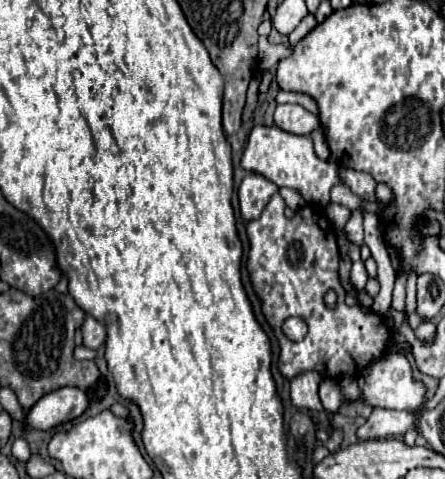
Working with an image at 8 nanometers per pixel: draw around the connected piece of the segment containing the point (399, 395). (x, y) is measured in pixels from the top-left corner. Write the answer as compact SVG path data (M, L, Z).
M400 353L384 355L378 363L372 363L358 379L362 389L362 399L370 407L384 407L384 409L418 409L424 403L426 387L422 381L416 381L412 375L410 361Z

